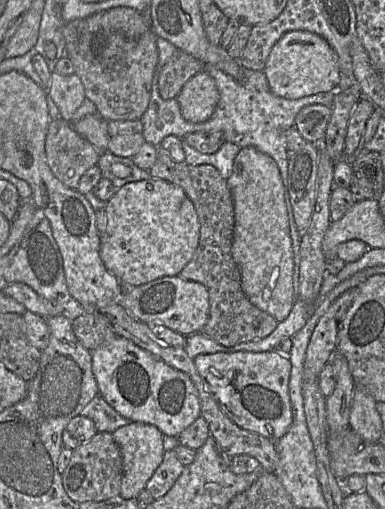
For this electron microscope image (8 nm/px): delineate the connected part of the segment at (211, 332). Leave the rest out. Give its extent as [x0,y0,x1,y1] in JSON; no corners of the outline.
[149,147,278,347]

